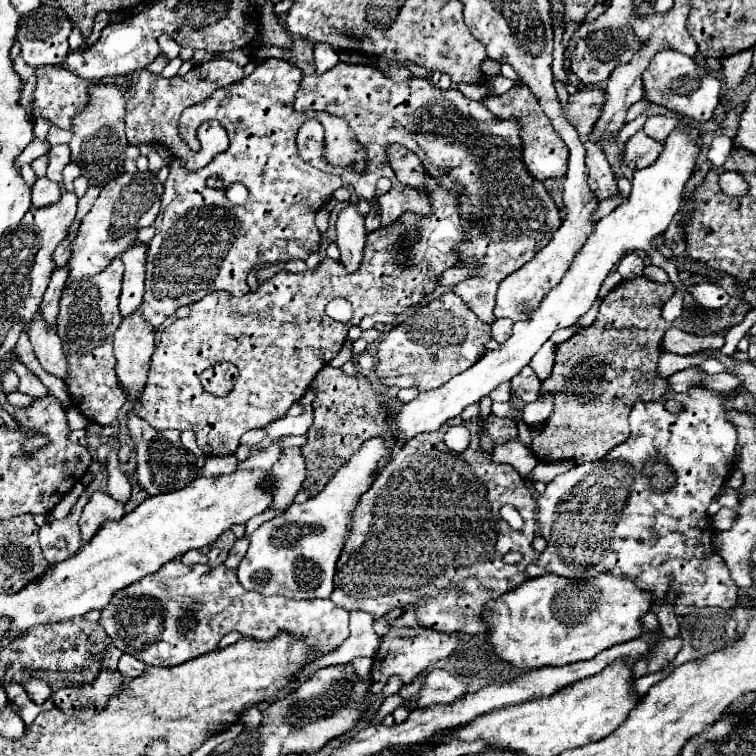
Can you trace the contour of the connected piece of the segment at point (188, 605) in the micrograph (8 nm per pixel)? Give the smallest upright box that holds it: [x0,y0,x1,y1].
[99,558,349,666]

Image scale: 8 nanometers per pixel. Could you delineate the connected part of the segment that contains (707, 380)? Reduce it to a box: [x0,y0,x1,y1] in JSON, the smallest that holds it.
[699,372,741,392]

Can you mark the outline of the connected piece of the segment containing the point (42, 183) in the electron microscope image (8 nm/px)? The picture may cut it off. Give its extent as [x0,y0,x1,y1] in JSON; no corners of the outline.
[33,178,61,206]

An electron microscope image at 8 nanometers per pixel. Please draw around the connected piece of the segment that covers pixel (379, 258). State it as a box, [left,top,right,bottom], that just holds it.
[135,144,463,456]

